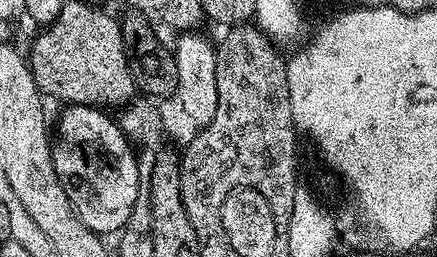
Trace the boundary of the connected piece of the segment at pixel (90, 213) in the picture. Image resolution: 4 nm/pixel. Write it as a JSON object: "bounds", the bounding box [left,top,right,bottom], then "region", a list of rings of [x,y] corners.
{"bounds":[52,104,143,234],"region":[[[70,104],[64,109],[57,128],[55,124],[55,139],[52,141],[53,165],[55,174],[77,212],[78,218],[91,231],[98,234],[105,232],[120,233],[121,227],[131,218],[131,206],[135,206],[135,198],[139,190],[139,182],[143,179],[137,169],[137,158],[133,154],[133,146],[129,139],[121,133],[120,123],[109,116],[104,116],[102,109],[87,104]]]}

